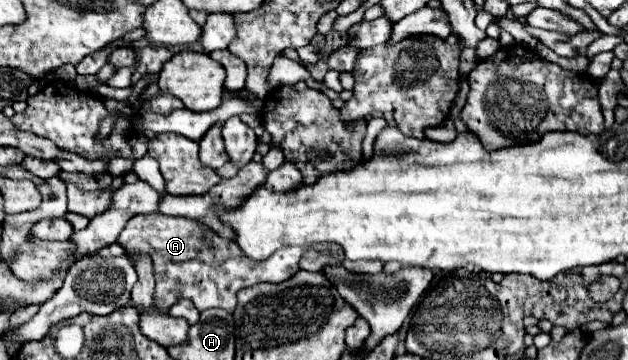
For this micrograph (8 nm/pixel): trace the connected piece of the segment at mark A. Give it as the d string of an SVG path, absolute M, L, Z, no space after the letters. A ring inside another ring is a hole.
M161 213L137 215L129 219L127 227L119 235L119 245L125 247L127 255L133 259L137 253L149 253L155 267L155 309L167 311L179 297L191 299L199 311L221 307L229 313L235 311L237 293L243 287L253 287L263 281L281 283L299 271L299 261L306 251L306 247L281 247L269 259L257 263L243 255L241 247L235 247L235 241L221 239L215 231L197 223L193 219L183 217L169 217Z

